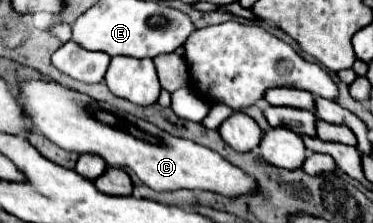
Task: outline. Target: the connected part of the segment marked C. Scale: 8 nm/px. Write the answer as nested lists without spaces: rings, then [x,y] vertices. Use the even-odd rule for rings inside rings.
[[[25,81],[17,87],[27,119],[55,145],[75,151],[79,155],[99,155],[109,167],[129,167],[147,187],[155,191],[203,189],[223,197],[255,195],[259,191],[255,177],[243,173],[239,167],[225,161],[219,153],[197,145],[189,139],[179,139],[163,129],[121,113],[107,103],[99,103],[89,95],[77,93],[53,81]]]

